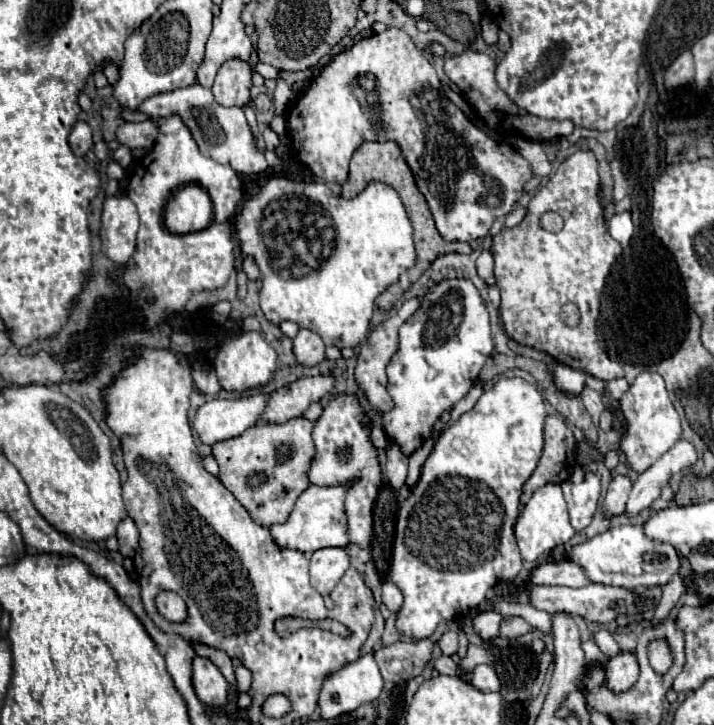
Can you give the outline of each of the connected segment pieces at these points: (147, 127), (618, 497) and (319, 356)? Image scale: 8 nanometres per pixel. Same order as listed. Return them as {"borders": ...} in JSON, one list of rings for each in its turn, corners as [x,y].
{"borders":[[[[145,121],[145,123],[123,123],[117,129],[117,141],[129,149],[135,147],[151,147],[157,137],[157,121]]],[[[613,475],[613,481],[609,483],[609,489],[607,489],[607,495],[605,495],[605,511],[607,515],[621,515],[623,509],[625,509],[625,503],[627,503],[627,497],[631,493],[631,487],[633,487],[633,481],[627,477],[627,475]]],[[[301,329],[293,339],[293,351],[301,365],[315,367],[325,359],[325,343],[311,329]]]]}

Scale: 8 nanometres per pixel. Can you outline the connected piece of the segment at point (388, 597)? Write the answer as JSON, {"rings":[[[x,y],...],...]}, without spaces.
{"rings":[[[385,581],[383,583],[383,603],[387,605],[387,609],[391,613],[397,613],[397,609],[401,607],[401,589],[397,589],[397,585],[393,585],[393,581]]]}

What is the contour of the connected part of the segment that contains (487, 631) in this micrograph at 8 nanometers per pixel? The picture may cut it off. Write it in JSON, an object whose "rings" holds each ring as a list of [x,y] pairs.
{"rings":[[[481,611],[473,617],[473,629],[479,637],[491,641],[497,637],[499,633],[499,623],[501,623],[501,615],[495,611]]]}

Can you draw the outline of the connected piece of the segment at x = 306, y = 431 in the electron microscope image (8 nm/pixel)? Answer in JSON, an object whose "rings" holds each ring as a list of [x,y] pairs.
{"rings":[[[295,417],[281,425],[253,425],[243,435],[213,445],[213,457],[221,471],[219,481],[235,495],[255,523],[265,527],[283,523],[297,497],[309,487],[307,475],[315,455],[311,429],[311,421]]]}

